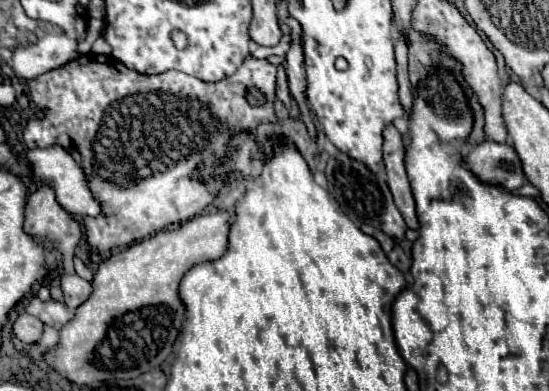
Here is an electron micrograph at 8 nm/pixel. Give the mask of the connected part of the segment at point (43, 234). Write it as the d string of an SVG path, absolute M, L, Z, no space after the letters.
M40 184L38 190L34 194L30 194L28 204L26 204L26 220L24 220L24 230L28 234L32 234L38 240L52 240L54 246L64 254L64 270L68 274L74 274L74 264L72 264L72 256L74 250L82 238L82 224L70 214L66 212L54 194L54 188L48 184Z

